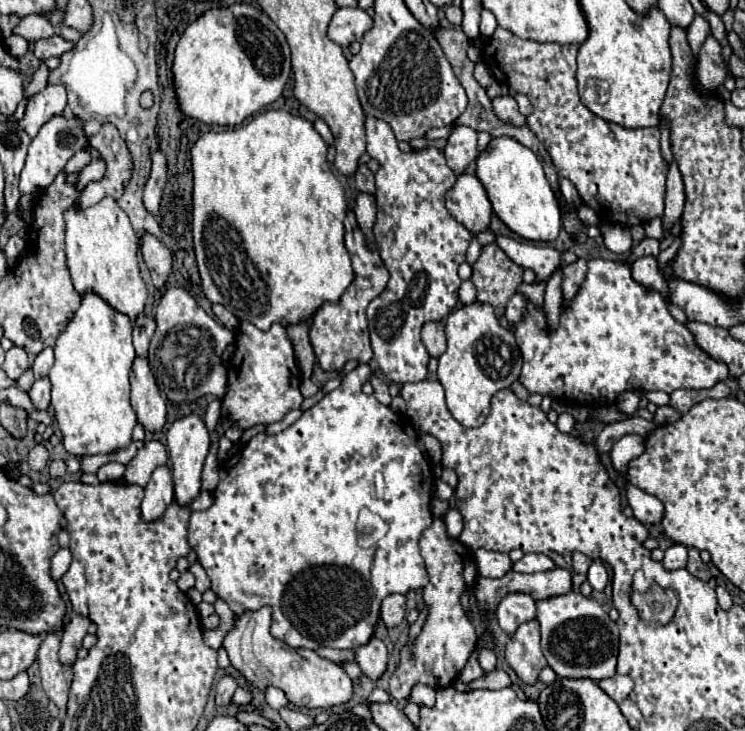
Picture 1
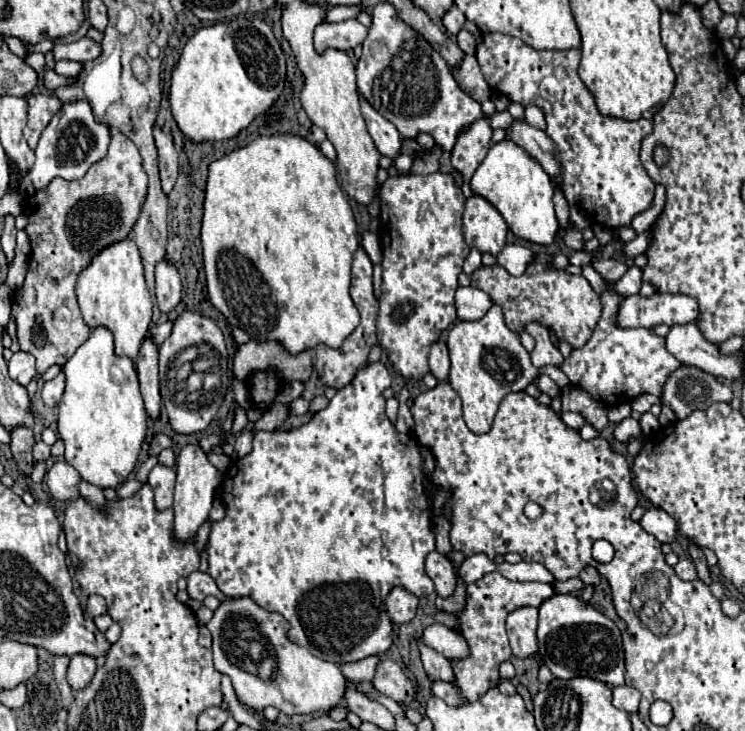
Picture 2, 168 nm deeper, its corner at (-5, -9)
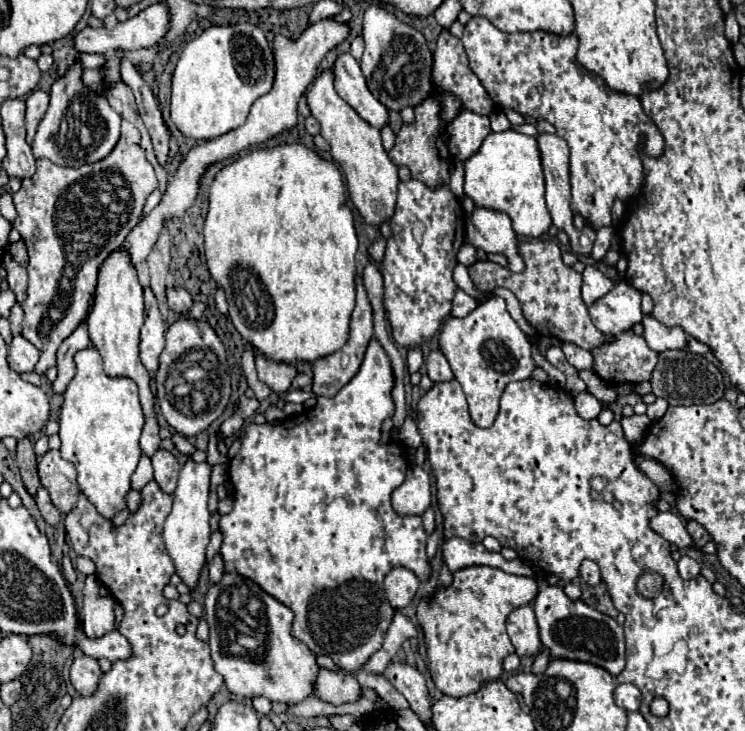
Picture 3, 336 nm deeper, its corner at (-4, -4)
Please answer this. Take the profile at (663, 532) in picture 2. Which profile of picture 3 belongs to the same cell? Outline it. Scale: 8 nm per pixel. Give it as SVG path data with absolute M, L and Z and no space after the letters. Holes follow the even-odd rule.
M658 512L652 520L650 520L652 530L656 530L658 534L662 534L668 542L676 544L678 548L690 548L694 546L692 536L688 534L684 520L680 516L676 516L674 512Z

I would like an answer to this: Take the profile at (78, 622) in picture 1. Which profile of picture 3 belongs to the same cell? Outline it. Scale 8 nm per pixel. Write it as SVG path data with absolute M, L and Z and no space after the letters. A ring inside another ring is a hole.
M90 656L74 658L74 664L70 668L70 680L72 680L72 686L82 696L90 696L92 692L96 692L100 676L102 676L102 670L96 658L90 658Z

